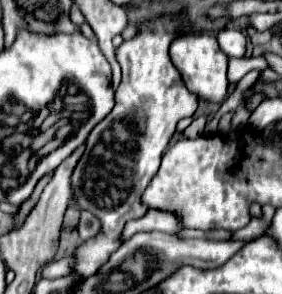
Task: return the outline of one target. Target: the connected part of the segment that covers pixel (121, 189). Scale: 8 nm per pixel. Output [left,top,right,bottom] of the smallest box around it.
[71,16,197,278]

